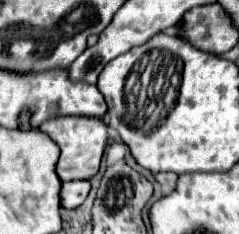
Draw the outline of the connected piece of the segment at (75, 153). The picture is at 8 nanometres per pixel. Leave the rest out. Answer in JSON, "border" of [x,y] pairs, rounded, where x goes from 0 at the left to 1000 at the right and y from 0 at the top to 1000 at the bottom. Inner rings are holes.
{"border":[[[264,496],[264,504],[205,504],[163,538],[213,598],[255,632],[255,675],[238,692],[238,744],[264,778],[280,769],[364,769],[414,735],[423,667],[448,624],[448,521],[431,504],[356,504],[356,496]]]}

